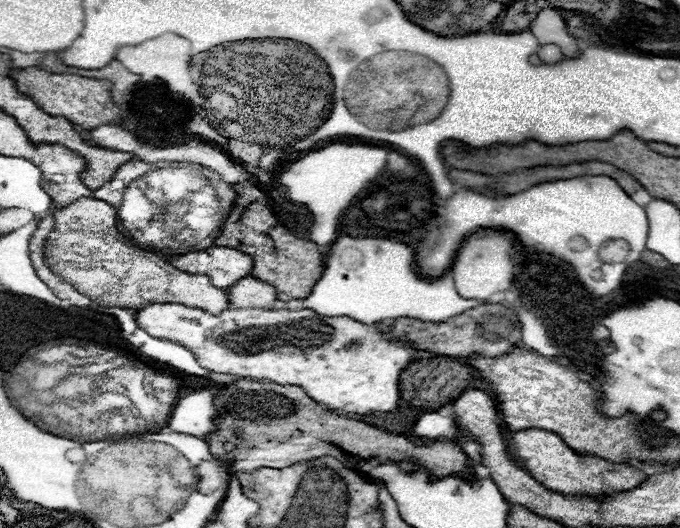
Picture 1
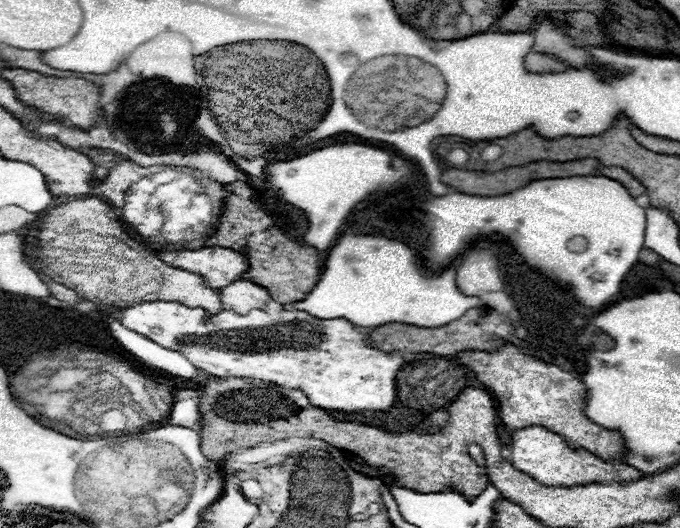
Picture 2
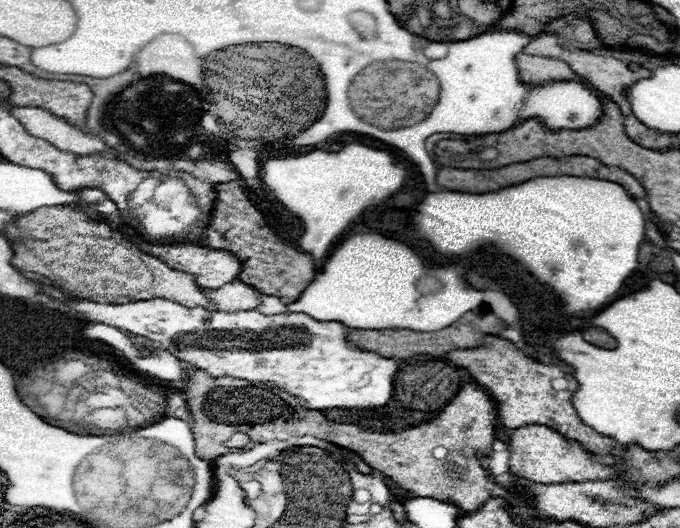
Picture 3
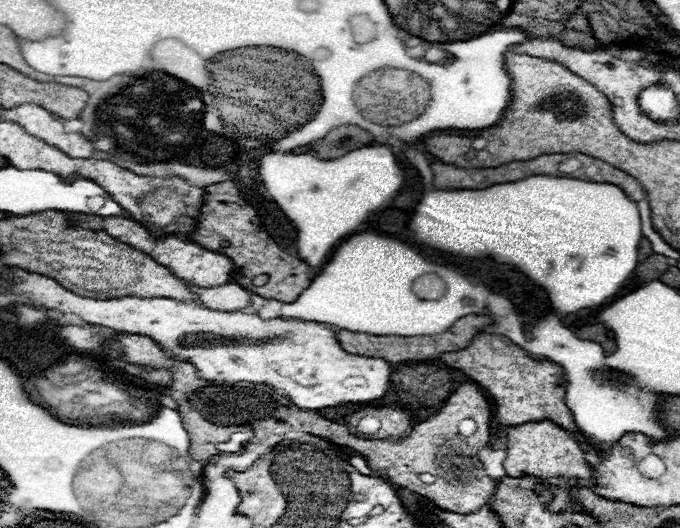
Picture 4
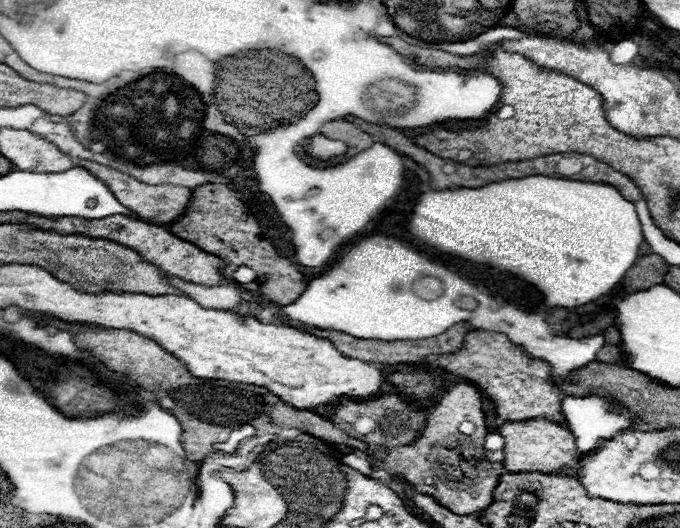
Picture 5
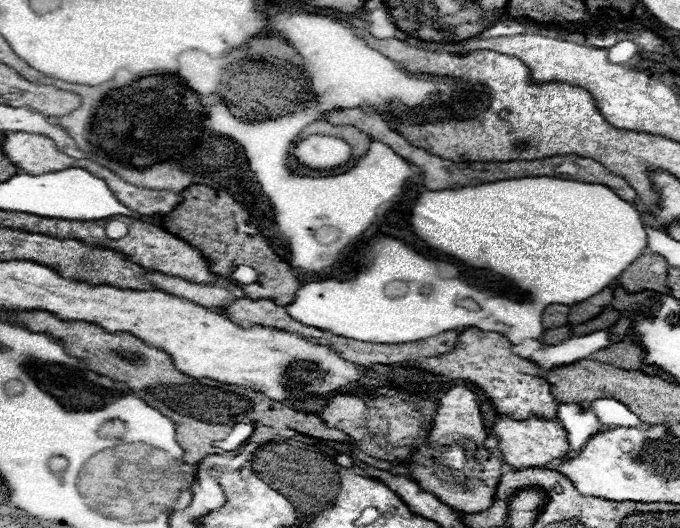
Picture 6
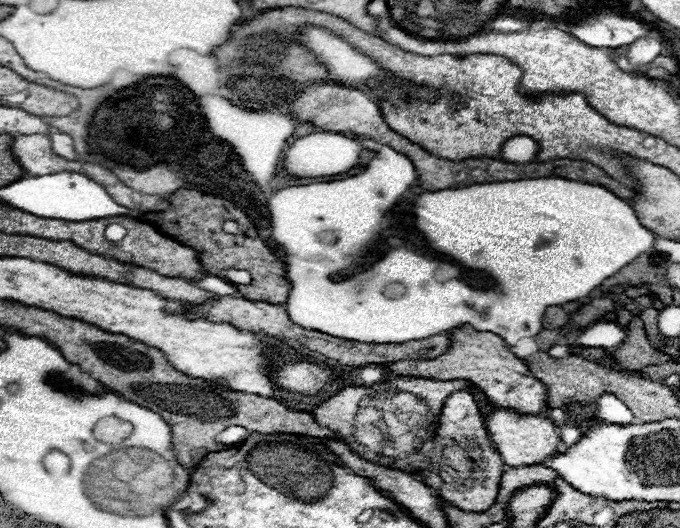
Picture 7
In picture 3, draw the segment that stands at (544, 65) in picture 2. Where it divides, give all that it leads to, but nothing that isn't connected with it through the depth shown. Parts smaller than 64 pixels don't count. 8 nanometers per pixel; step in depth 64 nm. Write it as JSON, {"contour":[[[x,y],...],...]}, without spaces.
{"contour":[[[518,54],[516,56],[516,68],[520,74],[520,80],[524,84],[544,84],[552,80],[574,80],[578,78],[570,66],[562,60],[554,58],[542,58],[542,56],[526,56]]]}

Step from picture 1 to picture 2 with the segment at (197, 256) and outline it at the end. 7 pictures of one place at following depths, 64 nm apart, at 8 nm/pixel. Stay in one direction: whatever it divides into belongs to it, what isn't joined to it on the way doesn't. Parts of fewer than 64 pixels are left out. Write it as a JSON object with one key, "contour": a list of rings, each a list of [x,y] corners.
{"contour":[[[200,248],[176,252],[162,250],[156,252],[156,256],[160,256],[166,264],[174,268],[182,268],[202,276],[202,280],[214,290],[236,282],[250,268],[248,260],[242,254],[226,248]]]}

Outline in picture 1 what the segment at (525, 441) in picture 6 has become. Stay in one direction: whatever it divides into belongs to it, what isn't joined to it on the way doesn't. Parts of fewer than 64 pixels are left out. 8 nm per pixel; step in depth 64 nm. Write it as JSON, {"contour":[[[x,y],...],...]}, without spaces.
{"contour":[[[528,428],[528,430],[520,430],[512,436],[512,446],[514,450],[514,458],[518,462],[520,468],[524,468],[532,478],[536,478],[542,486],[550,488],[550,490],[560,490],[564,494],[598,494],[598,492],[622,492],[622,490],[632,490],[638,484],[642,484],[646,480],[646,474],[638,468],[632,468],[628,464],[616,464],[616,462],[608,462],[608,460],[600,460],[596,456],[584,456],[574,452],[570,446],[566,446],[566,442],[554,434],[554,432],[546,432],[546,430],[538,430],[538,428]]]}

